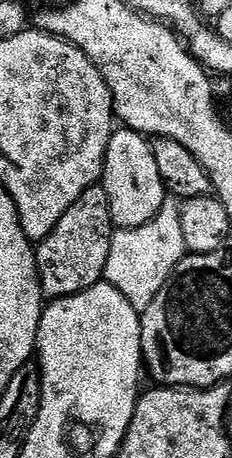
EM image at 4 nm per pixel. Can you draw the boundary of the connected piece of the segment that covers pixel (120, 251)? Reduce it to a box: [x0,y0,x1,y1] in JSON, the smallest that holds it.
[104,198,186,313]

